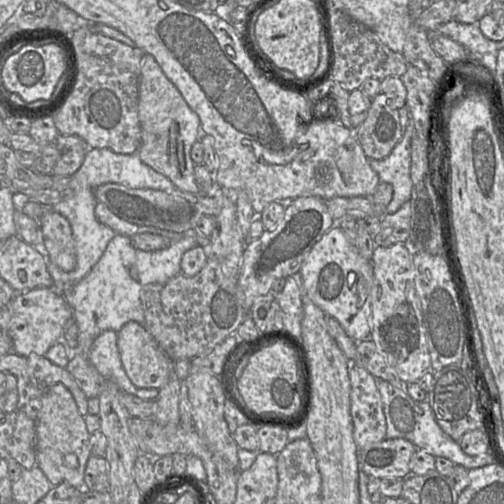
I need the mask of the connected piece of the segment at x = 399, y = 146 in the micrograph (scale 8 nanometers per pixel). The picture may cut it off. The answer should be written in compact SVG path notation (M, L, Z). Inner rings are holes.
M410 114L408 126L391 153L381 160L369 159L369 164L378 174L380 182L389 183L393 187L393 197L385 208L385 214L396 212L403 203L411 198L410 164L413 132L414 122Z

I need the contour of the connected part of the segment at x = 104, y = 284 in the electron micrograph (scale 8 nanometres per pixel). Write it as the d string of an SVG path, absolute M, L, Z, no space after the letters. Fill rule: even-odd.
M90 148L85 155L83 164L79 170L72 175L70 188L73 195L64 201L53 205L52 210L63 215L70 223L72 235L75 241L76 267L74 270L65 272L57 265L52 263L48 257L47 251L43 245L42 233L41 241L37 242L35 249L44 257L48 272L53 280L53 287L60 292L66 299L72 309L73 317L78 326L78 337L76 347L72 353L87 354L94 340L105 330L119 332L121 328L130 321L135 321L144 326L144 311L140 300L140 292L143 286L147 284L164 284L173 277L181 273L181 259L183 254L195 247L197 244L194 235L191 232L181 233L179 238L170 241L170 245L161 250L143 251L136 249L131 244L129 236L116 234L110 227L100 223L95 216L95 207L98 203L94 190L100 185L107 183L121 184L132 189L154 189L160 191L173 191L176 186L164 175L156 172L151 167L142 162L138 153L118 154L108 148ZM135 265L138 271L138 279L134 280L129 275L129 267Z

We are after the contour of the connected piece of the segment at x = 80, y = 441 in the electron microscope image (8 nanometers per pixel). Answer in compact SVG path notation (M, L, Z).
M61 383L52 385L42 398L36 423L36 465L47 476L52 487L67 483L76 489L85 489L84 472L91 456L89 438L90 433L86 428L84 417L79 413L71 392Z

